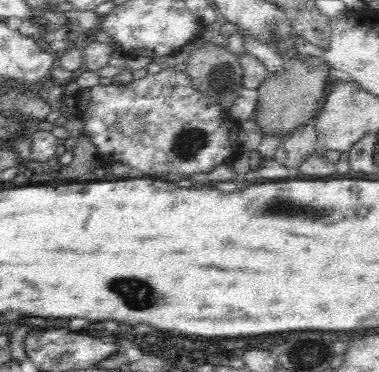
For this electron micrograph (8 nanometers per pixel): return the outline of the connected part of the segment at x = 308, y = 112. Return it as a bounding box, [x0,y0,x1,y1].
[255,52,332,134]

